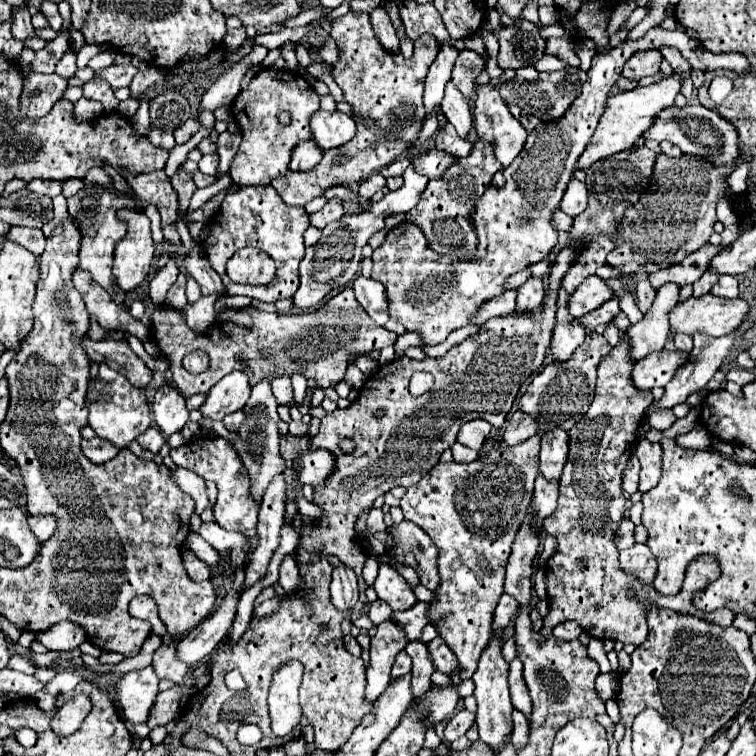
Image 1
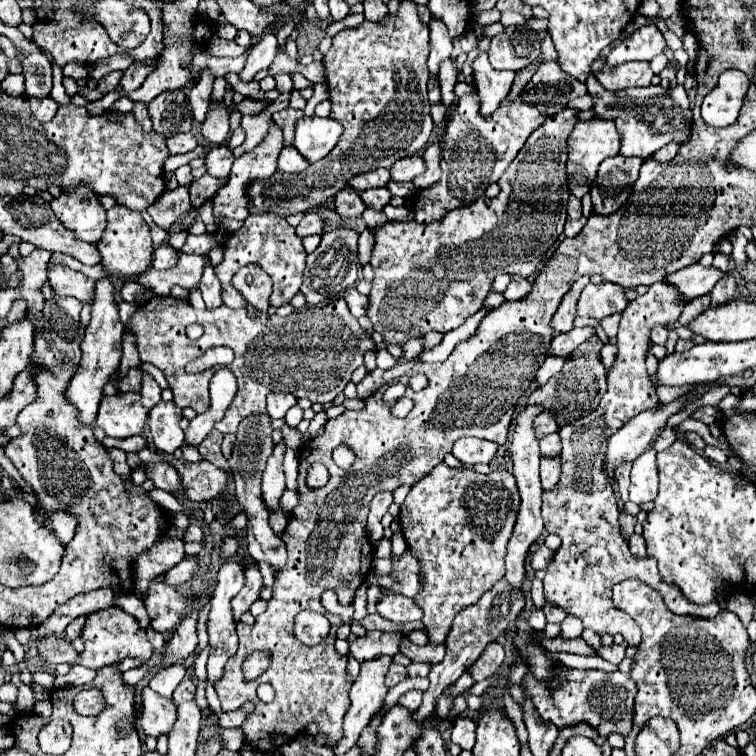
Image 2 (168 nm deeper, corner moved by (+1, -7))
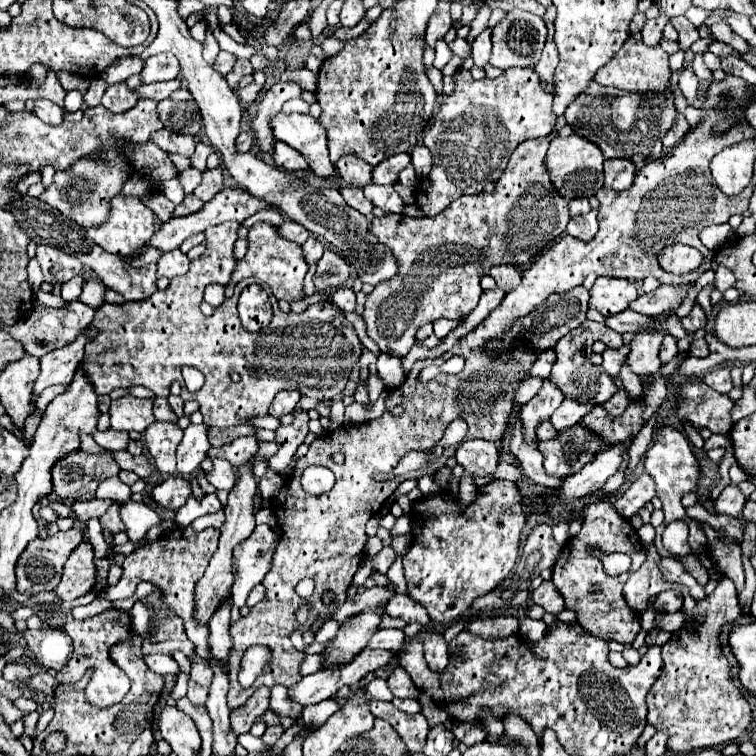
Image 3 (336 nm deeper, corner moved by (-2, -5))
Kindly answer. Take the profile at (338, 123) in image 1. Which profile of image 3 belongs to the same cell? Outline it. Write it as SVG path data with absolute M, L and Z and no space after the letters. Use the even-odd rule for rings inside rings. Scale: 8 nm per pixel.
M280 111L276 119L272 119L272 129L278 141L288 143L302 153L318 177L334 175L334 167L328 159L326 127L320 125L320 121L316 121L312 115L286 115Z

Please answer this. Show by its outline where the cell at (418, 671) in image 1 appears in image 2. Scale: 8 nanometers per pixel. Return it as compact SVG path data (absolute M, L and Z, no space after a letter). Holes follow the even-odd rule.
M407 691L405 695L399 697L399 703L401 703L405 709L415 711L415 709L421 705L421 697L423 697L421 691Z

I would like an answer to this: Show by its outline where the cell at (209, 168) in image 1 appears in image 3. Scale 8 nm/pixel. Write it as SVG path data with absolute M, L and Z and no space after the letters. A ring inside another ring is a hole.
M251 131L241 132L236 139L236 147L238 147L238 153L242 153L242 151L250 151L250 147L253 147L254 142L255 137Z

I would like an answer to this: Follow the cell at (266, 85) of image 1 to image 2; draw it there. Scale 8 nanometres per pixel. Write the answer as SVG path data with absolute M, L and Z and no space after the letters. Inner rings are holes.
M285 109L285 111L279 111L279 113L273 113L273 119L275 123L283 129L285 133L285 145L291 145L293 143L293 125L295 121L303 115L303 111L297 111L297 109Z

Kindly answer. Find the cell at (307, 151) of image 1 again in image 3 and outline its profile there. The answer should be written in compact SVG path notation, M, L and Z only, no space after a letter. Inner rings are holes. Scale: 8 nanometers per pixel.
M280 141L276 143L272 157L274 157L274 163L280 169L288 171L288 173L292 173L292 171L306 171L308 169L306 159L296 149L292 149L292 147L288 147L286 143L280 143Z

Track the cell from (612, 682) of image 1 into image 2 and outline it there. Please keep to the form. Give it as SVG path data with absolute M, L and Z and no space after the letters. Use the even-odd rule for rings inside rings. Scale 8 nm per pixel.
M557 665L557 673L553 673L553 687L555 689L547 689L547 685L541 685L541 681L533 681L533 675L527 673L523 677L523 693L525 697L533 699L533 705L537 709L537 713L545 719L555 723L559 729L565 727L573 727L579 723L587 723L591 725L597 733L601 733L601 737L609 737L611 733L619 733L625 737L625 733L629 733L631 725L633 725L633 697L637 695L637 685L633 685L631 677L615 671L615 673L605 673L605 671L597 671L597 669L569 669L565 665Z

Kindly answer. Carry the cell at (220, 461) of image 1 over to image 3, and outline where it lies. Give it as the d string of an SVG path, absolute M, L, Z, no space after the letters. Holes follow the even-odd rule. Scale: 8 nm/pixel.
M168 477L164 483L160 483L158 487L152 489L152 499L162 505L162 507L168 507L168 509L174 509L178 511L186 499L192 495L192 489L190 489L190 479L186 477Z

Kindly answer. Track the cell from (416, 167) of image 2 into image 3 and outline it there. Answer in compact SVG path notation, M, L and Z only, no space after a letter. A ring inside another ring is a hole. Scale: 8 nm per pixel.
M392 155L392 159L386 159L384 163L374 167L372 173L372 181L374 183L382 183L382 185L390 185L398 181L398 173L410 163L410 155Z

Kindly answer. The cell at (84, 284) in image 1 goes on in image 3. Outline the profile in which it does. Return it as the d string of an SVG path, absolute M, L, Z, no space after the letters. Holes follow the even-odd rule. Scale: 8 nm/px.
M38 245L36 259L42 267L44 281L52 283L52 285L62 285L62 283L70 281L72 277L78 277L84 273L84 267L78 257L68 255L50 245Z

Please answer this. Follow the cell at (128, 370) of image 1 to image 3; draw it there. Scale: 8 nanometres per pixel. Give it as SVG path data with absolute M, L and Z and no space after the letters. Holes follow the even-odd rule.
M156 397L156 399L154 399L154 417L156 417L158 421L168 421L168 419L176 421L176 419L178 419L178 417L174 415L174 411L170 409L166 397Z

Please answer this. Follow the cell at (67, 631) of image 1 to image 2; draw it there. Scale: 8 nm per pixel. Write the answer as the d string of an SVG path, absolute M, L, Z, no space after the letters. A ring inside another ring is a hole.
M79 615L77 619L73 619L73 621L67 625L67 629L65 629L65 639L69 639L69 641L77 639L77 637L81 635L81 629L83 629L85 619L87 619L87 615Z

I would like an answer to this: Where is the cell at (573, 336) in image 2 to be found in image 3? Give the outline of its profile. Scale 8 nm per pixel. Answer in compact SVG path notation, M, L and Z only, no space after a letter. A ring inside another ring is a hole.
M544 349L538 355L538 359L536 359L534 367L532 367L532 375L534 377L548 377L554 363L556 363L556 351L554 349Z

